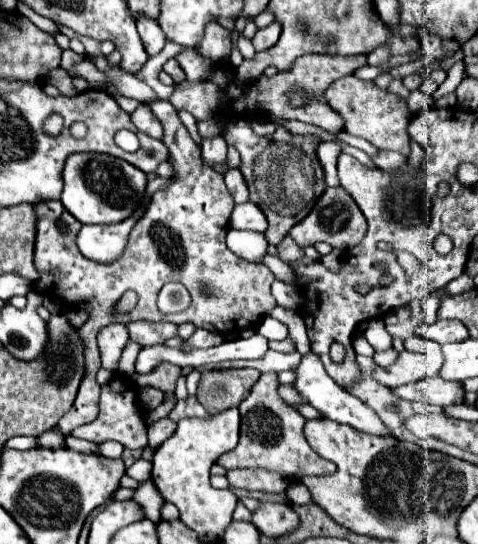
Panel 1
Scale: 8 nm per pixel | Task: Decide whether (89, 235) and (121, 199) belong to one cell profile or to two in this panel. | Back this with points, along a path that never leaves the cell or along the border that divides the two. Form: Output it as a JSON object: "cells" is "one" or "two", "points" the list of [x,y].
{"cells":"two","points":[[81,225],[110,225],[122,223],[125,219],[131,218],[131,215],[134,215],[134,212],[142,205],[148,180]]}

